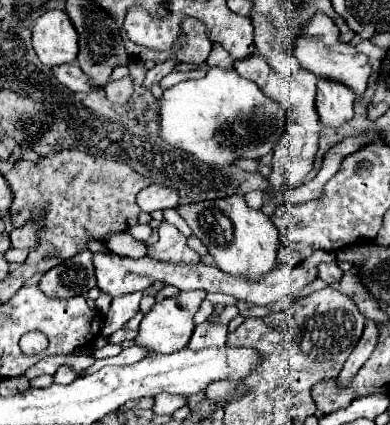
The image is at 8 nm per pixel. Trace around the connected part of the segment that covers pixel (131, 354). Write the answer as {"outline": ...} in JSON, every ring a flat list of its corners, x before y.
{"outline":[[132,345,132,347,124,349,124,351,122,351,120,355,116,355,116,357,108,357,108,359,98,359,98,361,94,361,94,365,92,365,84,375,94,373,94,371,106,367,106,365,132,365,132,363,138,363,138,361,144,359,148,353,150,353,150,351,148,351,146,347,142,347,142,345]]}

